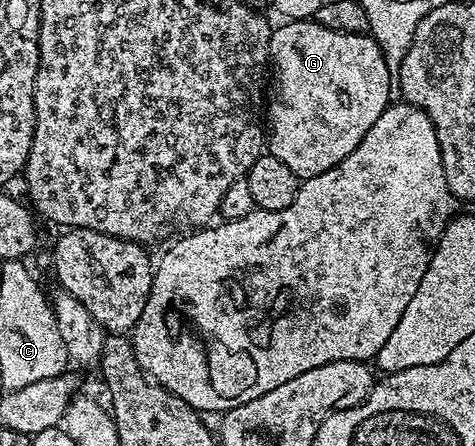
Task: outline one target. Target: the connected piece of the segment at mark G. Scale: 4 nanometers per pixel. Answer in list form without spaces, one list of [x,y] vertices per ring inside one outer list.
[[[289,19],[272,30],[269,34],[269,65],[271,76],[267,81],[267,153],[285,163],[287,167],[298,177],[304,179],[314,177],[323,171],[333,169],[343,158],[351,155],[355,147],[367,135],[367,131],[383,115],[383,111],[391,104],[389,97],[389,81],[391,85],[391,66],[385,62],[385,53],[379,47],[379,43],[364,33],[344,33],[343,31],[331,31],[312,19]]]

